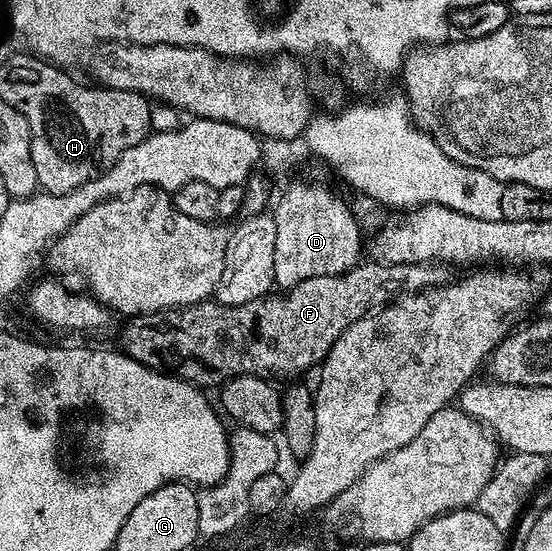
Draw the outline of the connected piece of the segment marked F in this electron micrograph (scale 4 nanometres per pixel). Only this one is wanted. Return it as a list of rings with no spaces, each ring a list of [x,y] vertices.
[[[362,261],[344,275],[311,277],[284,293],[270,293],[243,305],[227,305],[216,301],[193,303],[189,307],[172,307],[169,311],[156,311],[150,315],[134,315],[128,320],[121,335],[120,350],[135,361],[154,369],[164,369],[179,379],[186,379],[199,388],[216,388],[234,375],[297,375],[325,362],[335,341],[339,341],[348,327],[364,315],[388,307],[405,295],[442,286],[450,278],[450,268],[444,263],[382,263]]]

